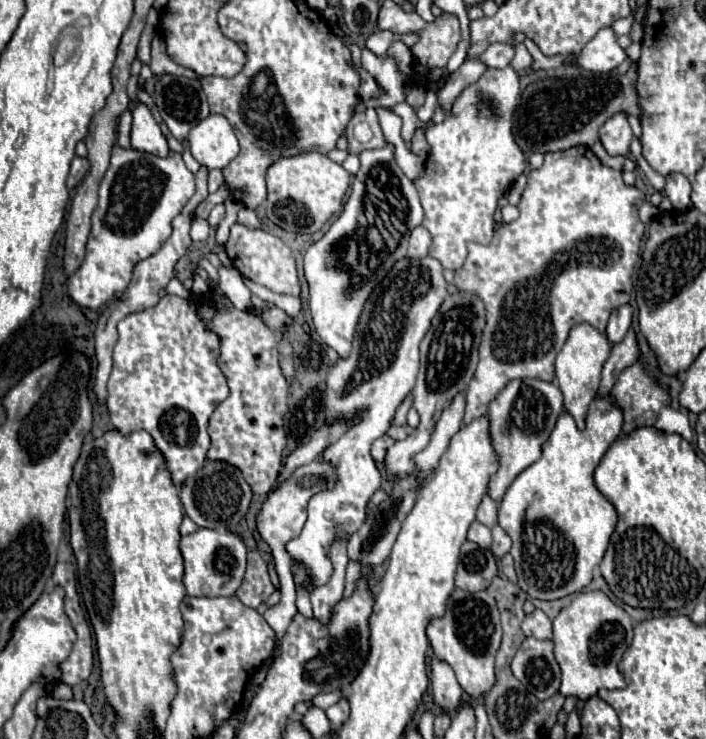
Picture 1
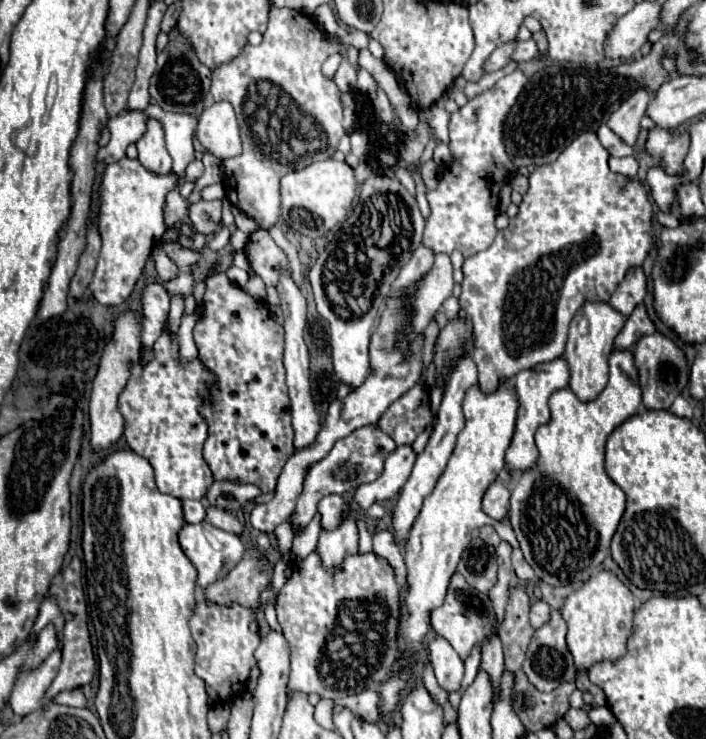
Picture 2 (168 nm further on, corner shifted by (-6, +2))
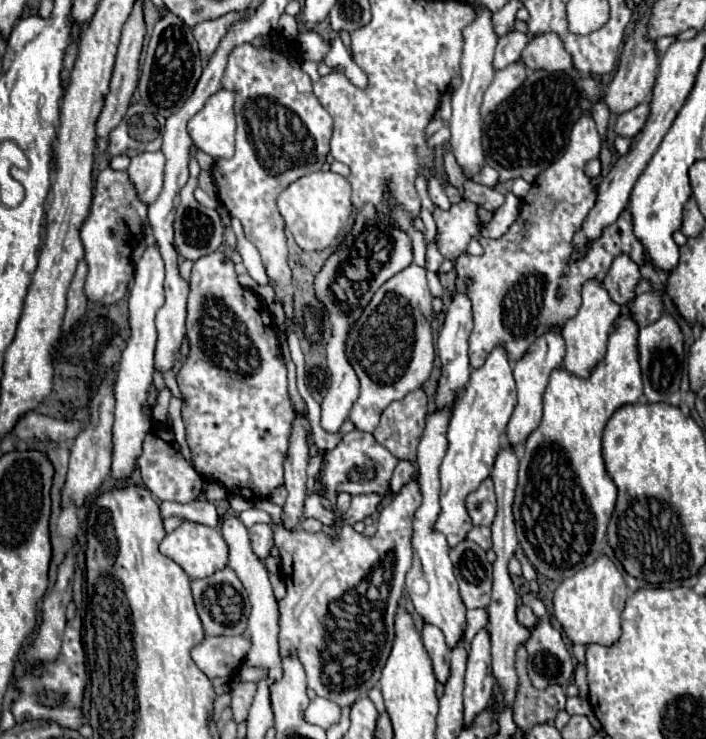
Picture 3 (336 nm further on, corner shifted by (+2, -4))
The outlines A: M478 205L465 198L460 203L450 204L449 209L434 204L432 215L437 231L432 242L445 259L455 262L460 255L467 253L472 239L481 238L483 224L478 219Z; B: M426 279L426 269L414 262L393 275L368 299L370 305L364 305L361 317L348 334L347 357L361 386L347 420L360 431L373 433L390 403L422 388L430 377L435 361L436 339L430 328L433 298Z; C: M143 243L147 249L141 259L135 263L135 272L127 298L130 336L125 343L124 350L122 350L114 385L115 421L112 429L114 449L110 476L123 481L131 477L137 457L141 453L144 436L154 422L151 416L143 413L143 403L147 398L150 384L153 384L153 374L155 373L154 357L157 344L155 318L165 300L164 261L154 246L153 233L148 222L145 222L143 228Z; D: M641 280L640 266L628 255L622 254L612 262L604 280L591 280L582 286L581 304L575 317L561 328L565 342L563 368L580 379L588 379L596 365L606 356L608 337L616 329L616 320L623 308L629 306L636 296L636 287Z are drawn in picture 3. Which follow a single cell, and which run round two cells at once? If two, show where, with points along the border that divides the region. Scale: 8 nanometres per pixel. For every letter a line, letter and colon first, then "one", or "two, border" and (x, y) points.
A: one
B: one
C: one
D: two, border (601, 282), (609, 297), (622, 308)

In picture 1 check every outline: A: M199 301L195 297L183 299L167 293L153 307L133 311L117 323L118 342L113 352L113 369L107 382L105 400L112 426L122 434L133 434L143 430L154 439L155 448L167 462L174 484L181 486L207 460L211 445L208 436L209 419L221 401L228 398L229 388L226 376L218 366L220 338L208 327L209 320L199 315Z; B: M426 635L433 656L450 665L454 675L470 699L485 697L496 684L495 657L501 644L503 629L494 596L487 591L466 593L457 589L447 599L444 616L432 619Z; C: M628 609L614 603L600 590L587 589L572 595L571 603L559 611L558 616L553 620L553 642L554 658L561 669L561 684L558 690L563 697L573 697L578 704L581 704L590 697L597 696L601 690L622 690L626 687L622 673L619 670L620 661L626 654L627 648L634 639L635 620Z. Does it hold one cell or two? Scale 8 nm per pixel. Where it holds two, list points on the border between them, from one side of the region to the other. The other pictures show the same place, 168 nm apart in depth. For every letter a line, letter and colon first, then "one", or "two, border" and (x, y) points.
A: one
B: one
C: one

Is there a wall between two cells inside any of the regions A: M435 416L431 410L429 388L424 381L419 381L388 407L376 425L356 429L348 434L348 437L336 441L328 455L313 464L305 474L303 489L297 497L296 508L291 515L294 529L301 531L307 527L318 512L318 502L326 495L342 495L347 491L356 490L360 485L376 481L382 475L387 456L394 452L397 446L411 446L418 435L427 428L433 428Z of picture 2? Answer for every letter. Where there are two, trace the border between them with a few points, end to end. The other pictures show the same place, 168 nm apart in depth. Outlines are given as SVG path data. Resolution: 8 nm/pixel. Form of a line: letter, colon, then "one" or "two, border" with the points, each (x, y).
A: two, border (377, 424), (394, 441), (396, 446)

